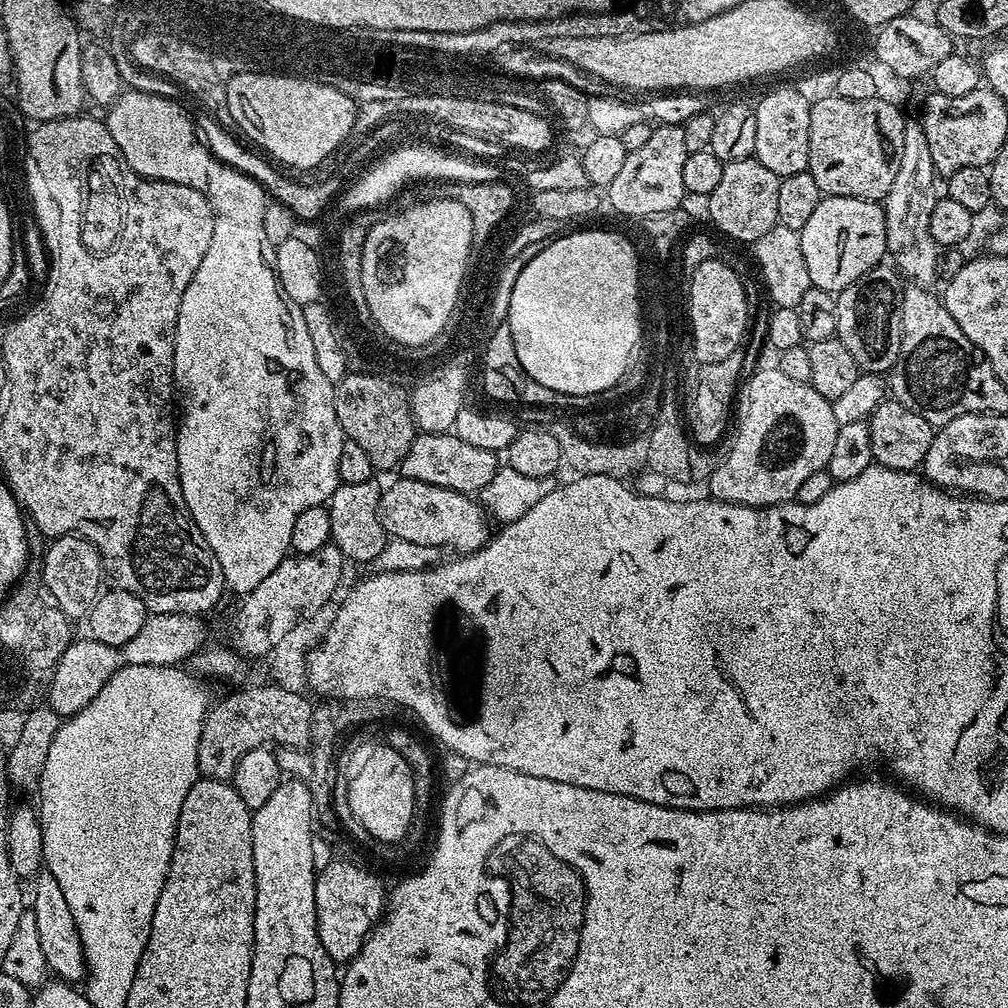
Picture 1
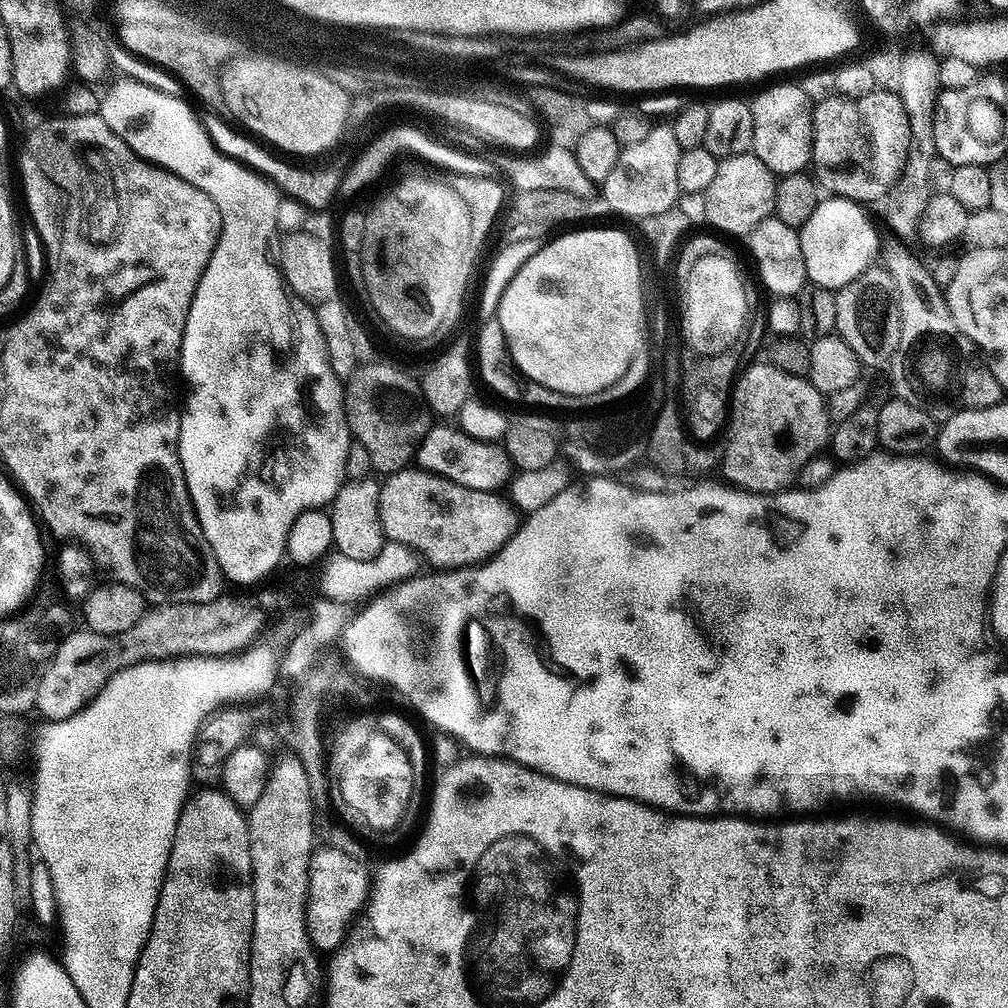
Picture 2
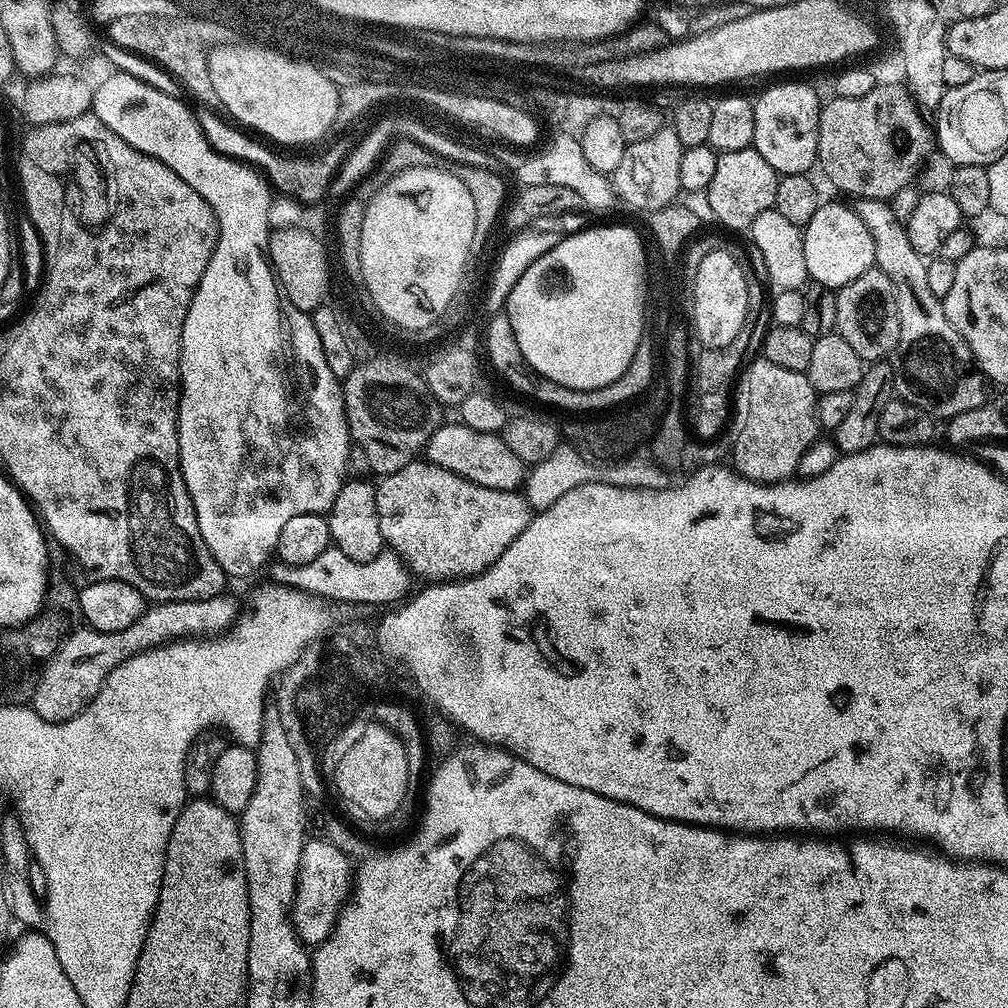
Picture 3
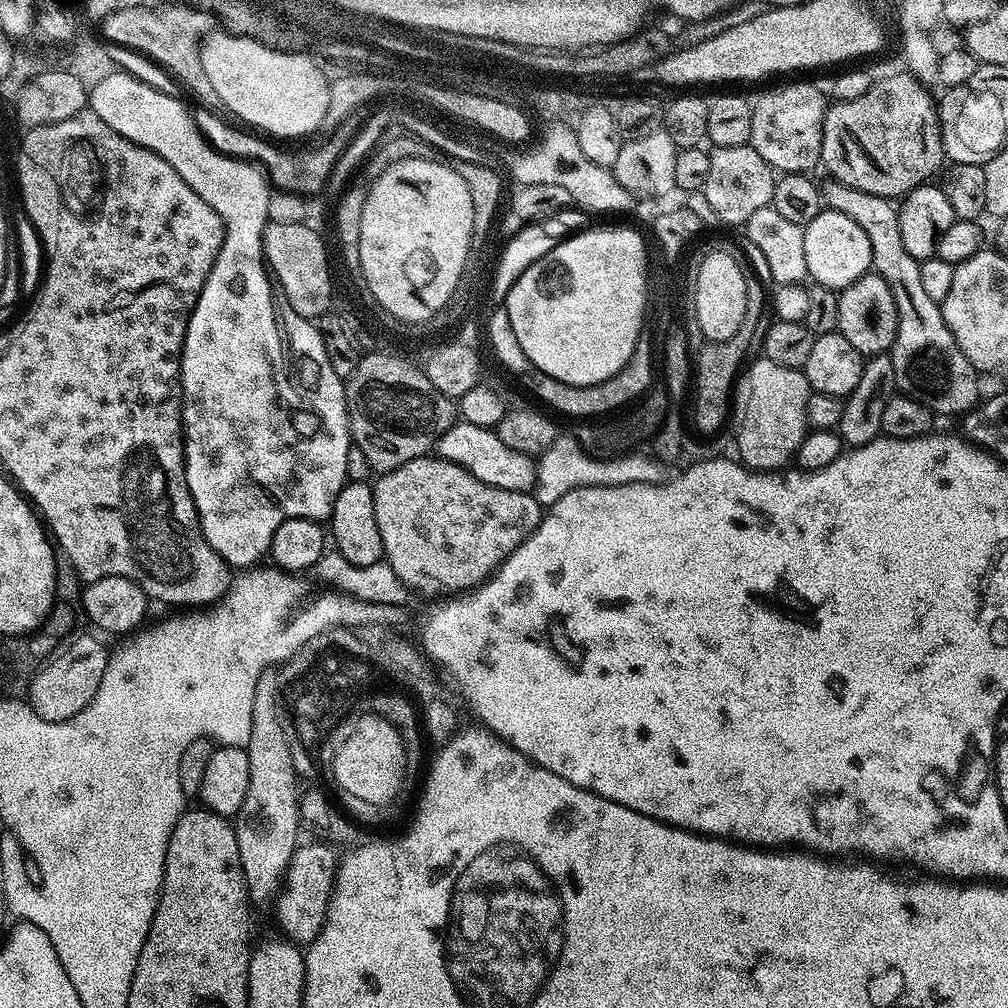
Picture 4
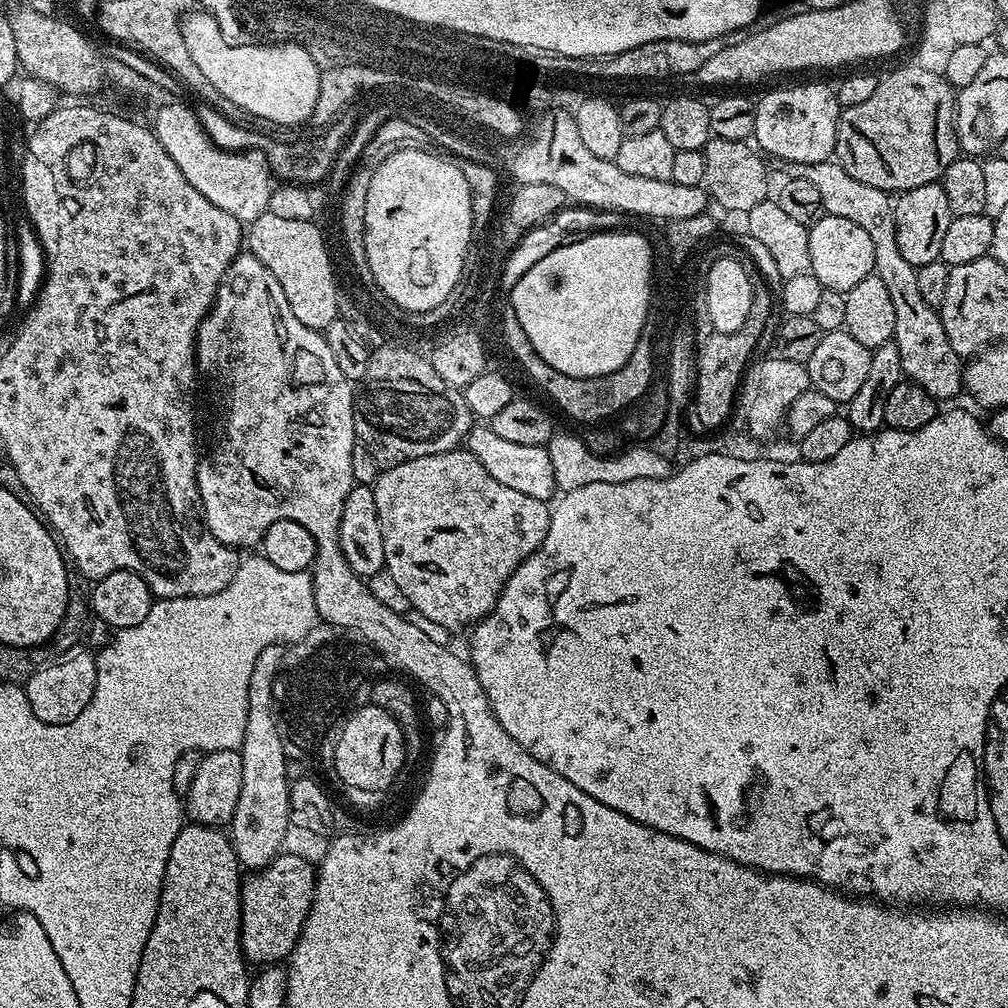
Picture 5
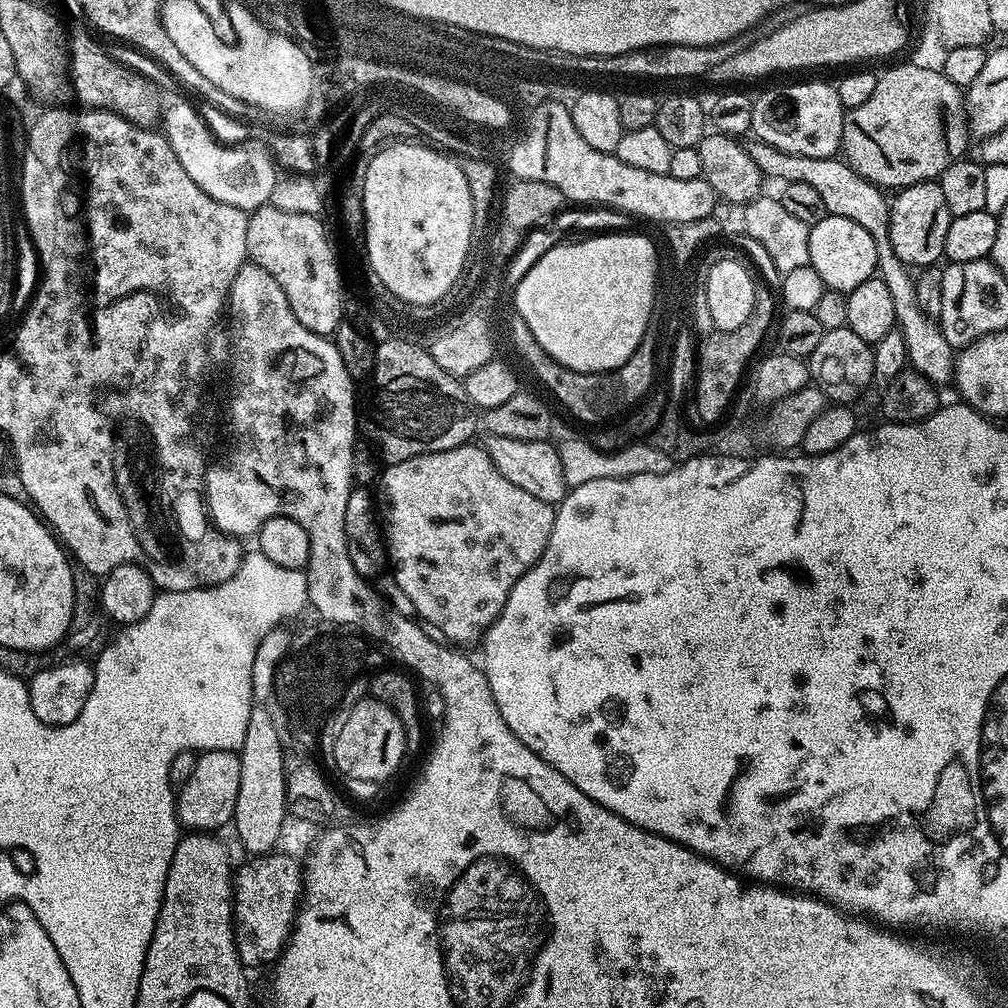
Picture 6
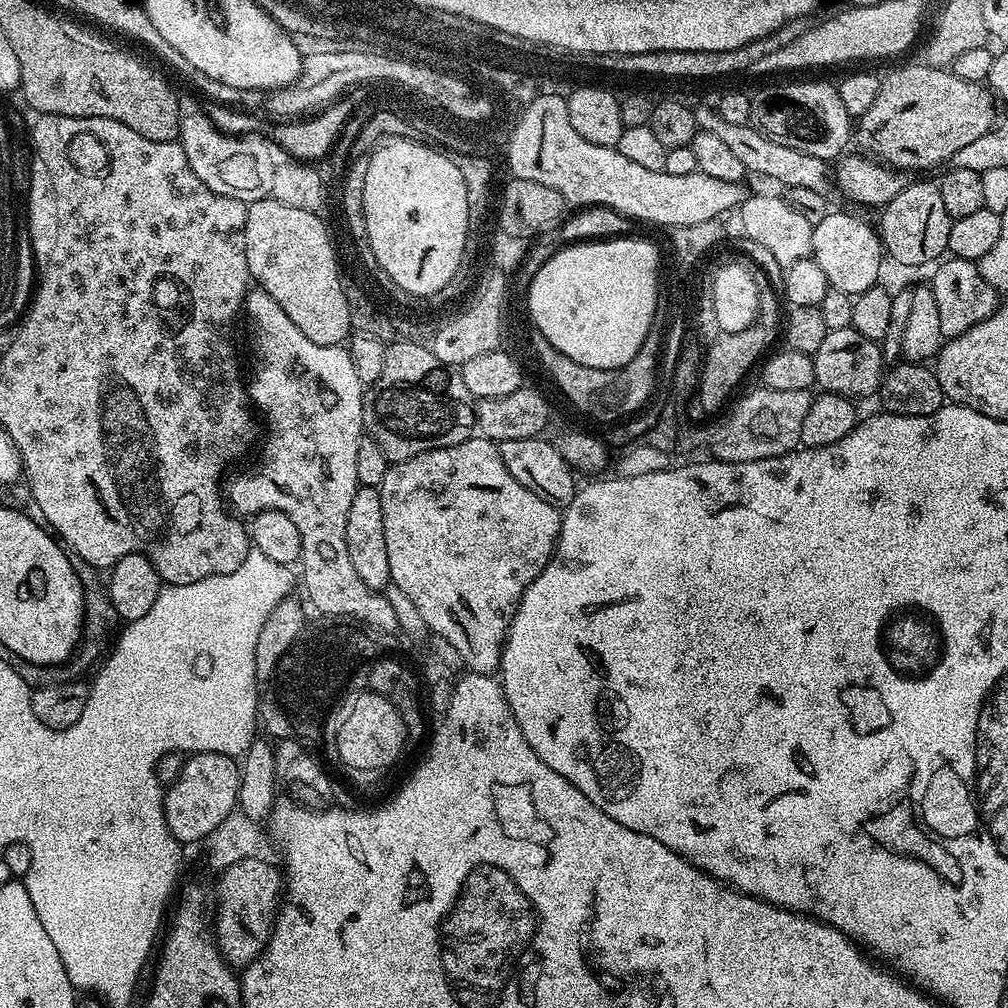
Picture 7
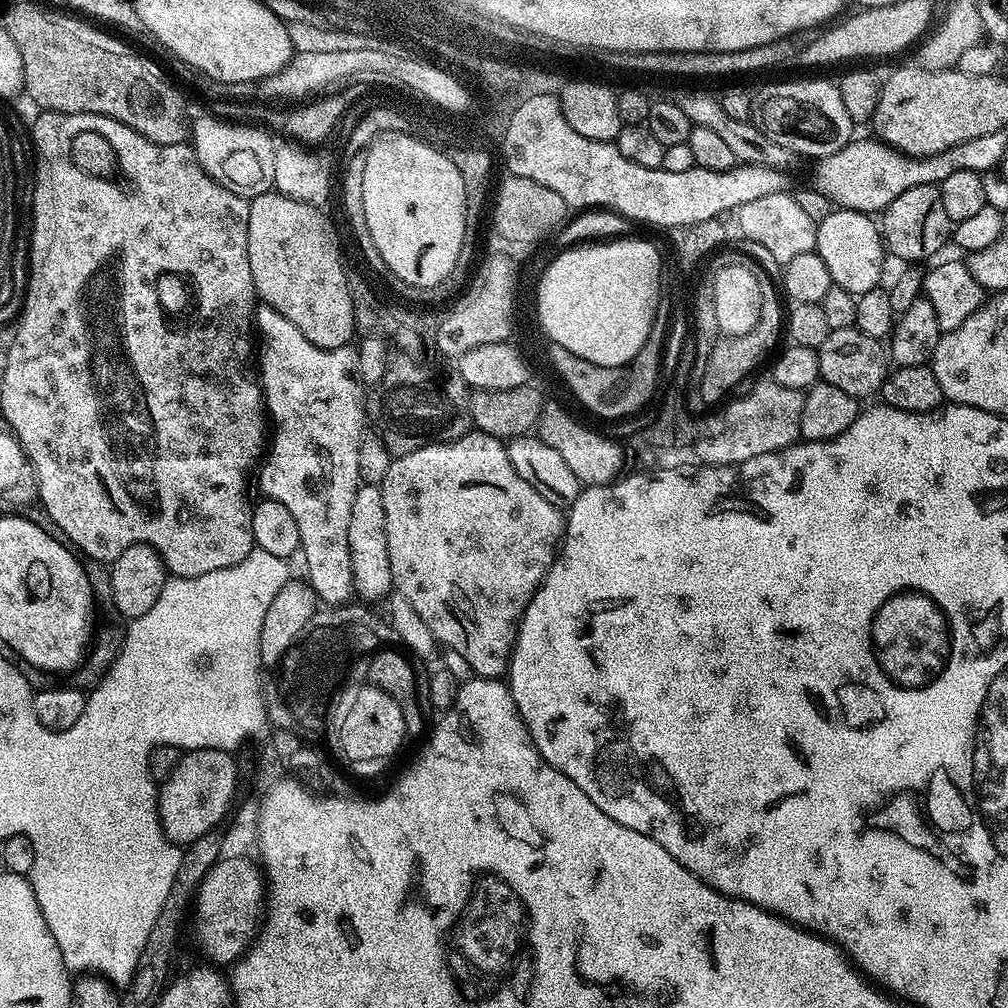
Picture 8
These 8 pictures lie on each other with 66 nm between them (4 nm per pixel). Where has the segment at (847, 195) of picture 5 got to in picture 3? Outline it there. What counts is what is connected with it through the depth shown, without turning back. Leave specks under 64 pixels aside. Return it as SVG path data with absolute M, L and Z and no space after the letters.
M857 199L854 210L858 218L862 218L862 226L870 230L870 238L874 242L875 267L880 268L882 274L890 278L890 282L894 282L894 298L898 302L898 322L900 323L900 341L890 360L895 395L944 422L958 414L966 414L966 410L974 410L982 406L986 402L985 377L979 368L972 365L972 351L968 349L968 345L958 334L958 330L954 330L954 326L946 318L941 297L930 294L930 286L926 283L925 257L920 256L918 250L914 250L914 246L910 246L905 221L895 213L891 203L886 200Z

